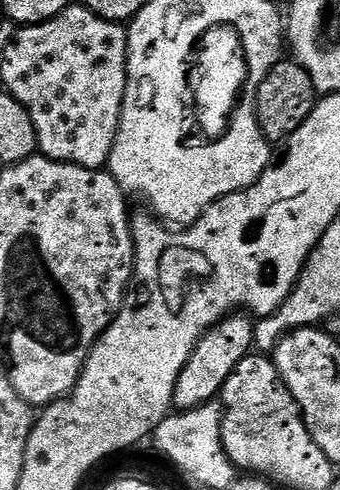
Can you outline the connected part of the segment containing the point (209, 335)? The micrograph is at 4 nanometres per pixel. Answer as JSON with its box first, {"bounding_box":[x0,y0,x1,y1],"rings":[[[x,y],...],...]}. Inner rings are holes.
{"bounding_box":[173,311,255,412],"rings":[[[238,311],[229,317],[223,317],[199,339],[188,363],[184,363],[184,371],[180,371],[180,379],[176,379],[173,408],[177,412],[192,411],[215,400],[221,394],[224,383],[228,383],[236,367],[245,357],[251,356],[254,349],[255,322],[253,316]]]}

